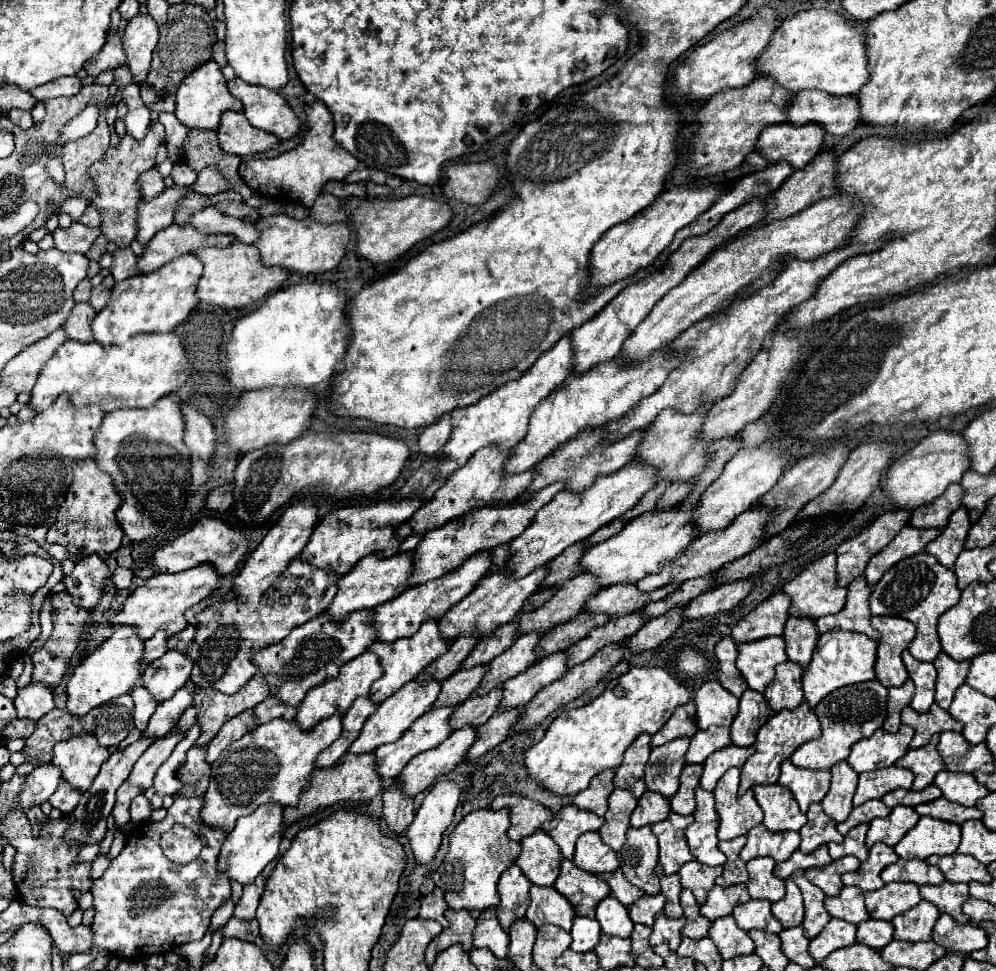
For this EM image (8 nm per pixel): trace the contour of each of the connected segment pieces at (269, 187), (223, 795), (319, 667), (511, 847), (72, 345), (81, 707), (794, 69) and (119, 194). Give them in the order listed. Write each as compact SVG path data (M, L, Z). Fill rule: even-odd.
M317 100L307 108L307 122L309 132L305 134L299 148L285 152L271 160L247 160L239 166L239 174L245 180L245 184L253 192L261 194L283 194L295 202L301 202L305 208L311 208L317 200L319 192L323 190L323 184L329 180L343 180L347 174L351 174L357 168L357 158L351 156L339 142L333 140L333 118L329 108Z
M337 710L311 730L299 728L295 720L275 718L247 732L241 740L231 744L231 748L225 748L211 764L211 784L201 810L203 822L231 832L239 816L255 812L261 804L279 802L283 806L295 806L305 788L303 784L315 770L315 758L339 738L343 728L341 716L343 714Z
M355 610L345 616L343 622L335 622L325 616L317 616L301 626L295 626L287 638L277 644L269 644L253 656L253 662L265 674L271 694L283 700L287 706L299 706L307 690L339 674L339 668L363 654L371 642L377 640L375 624L371 624L373 610Z
M483 808L467 814L453 834L449 834L449 852L441 866L435 870L433 880L445 892L445 900L453 910L485 910L499 904L497 880L503 870L507 870L521 852L521 846L507 838L509 816L507 810Z
M175 332L135 334L131 338L125 338L121 346L103 346L99 342L85 344L77 340L67 340L39 372L37 384L31 390L31 406L35 406L35 410L45 410L55 402L59 394L67 392L75 406L97 404L101 406L103 412L113 412L117 408L151 408L159 398L179 390L189 376L191 376L191 366L187 360L187 350Z
M119 626L115 634L105 640L93 654L89 654L73 672L67 682L67 710L75 716L85 716L95 706L101 706L121 694L127 694L141 682L143 640L137 636L135 626Z
M801 10L777 28L757 66L759 74L773 76L789 92L815 88L835 96L857 94L869 80L865 32L837 12Z
M153 122L151 132L147 132L147 136L143 140L123 136L119 148L109 148L105 158L91 166L89 174L95 180L97 190L99 190L99 196L91 204L95 204L101 210L103 234L111 242L115 242L119 248L129 246L137 236L137 218L139 218L137 210L139 210L139 202L143 200L143 196L139 192L139 176L155 166L157 148L161 146L163 140L165 140L163 126L159 122Z

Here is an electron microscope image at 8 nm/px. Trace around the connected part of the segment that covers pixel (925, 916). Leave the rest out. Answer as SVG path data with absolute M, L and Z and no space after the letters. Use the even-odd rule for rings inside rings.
M923 900L917 904L917 908L911 908L905 914L899 914L891 920L895 926L895 938L909 942L931 940L937 918L939 918L939 908Z

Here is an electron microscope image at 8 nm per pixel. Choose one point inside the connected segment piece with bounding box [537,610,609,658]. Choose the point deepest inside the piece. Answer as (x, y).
(561, 637)

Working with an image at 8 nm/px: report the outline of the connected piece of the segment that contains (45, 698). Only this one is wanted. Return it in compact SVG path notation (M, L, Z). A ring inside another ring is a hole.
M29 682L25 688L21 688L13 704L17 708L17 716L29 720L41 720L55 708L53 692L41 682Z

